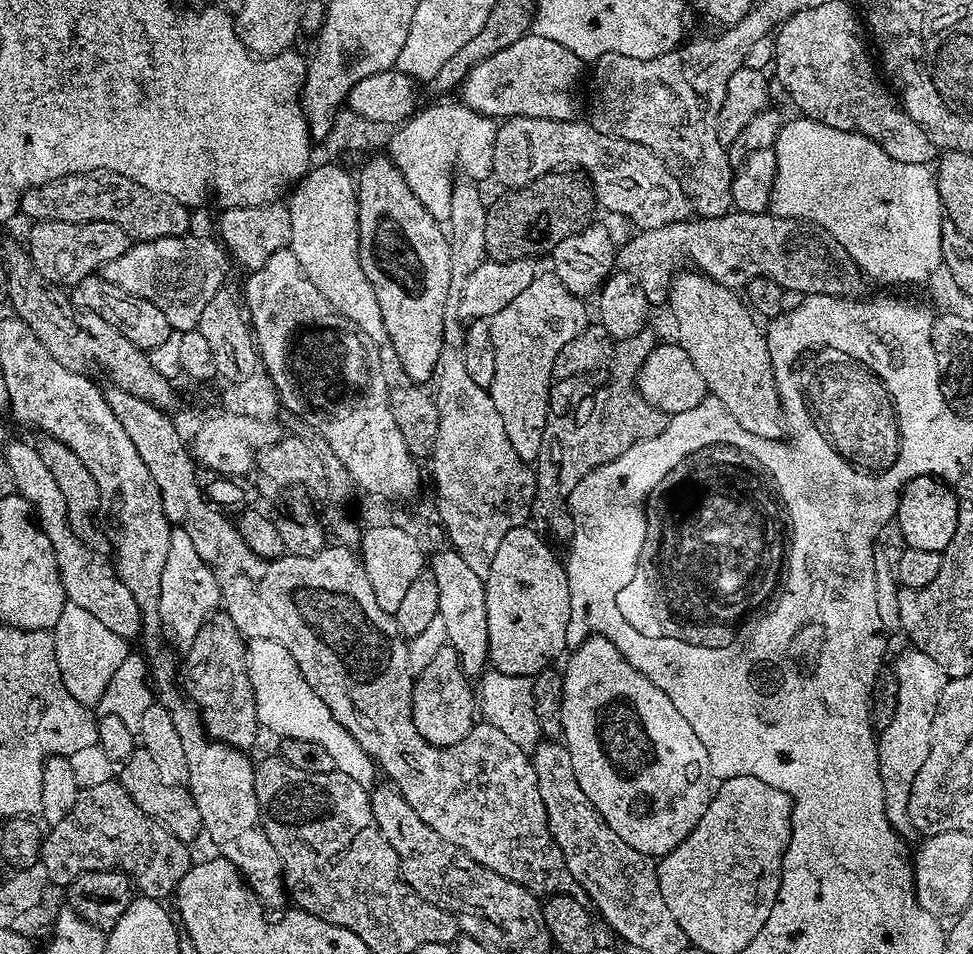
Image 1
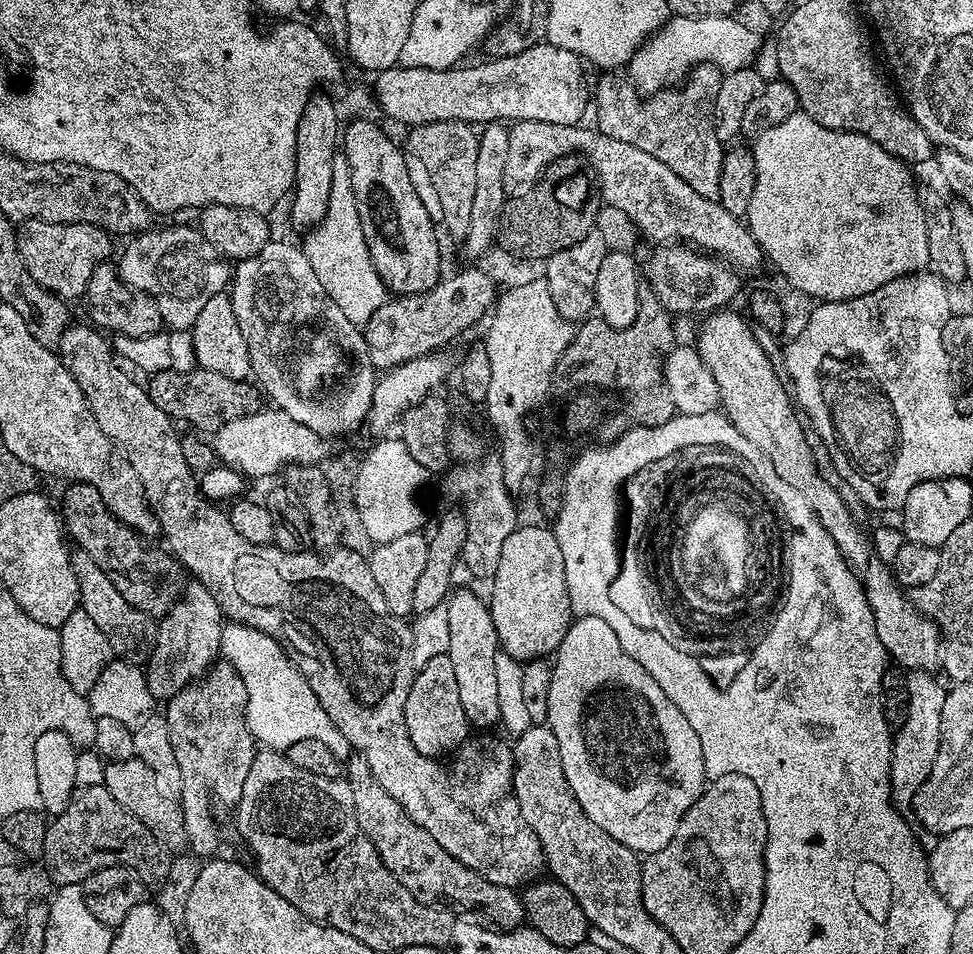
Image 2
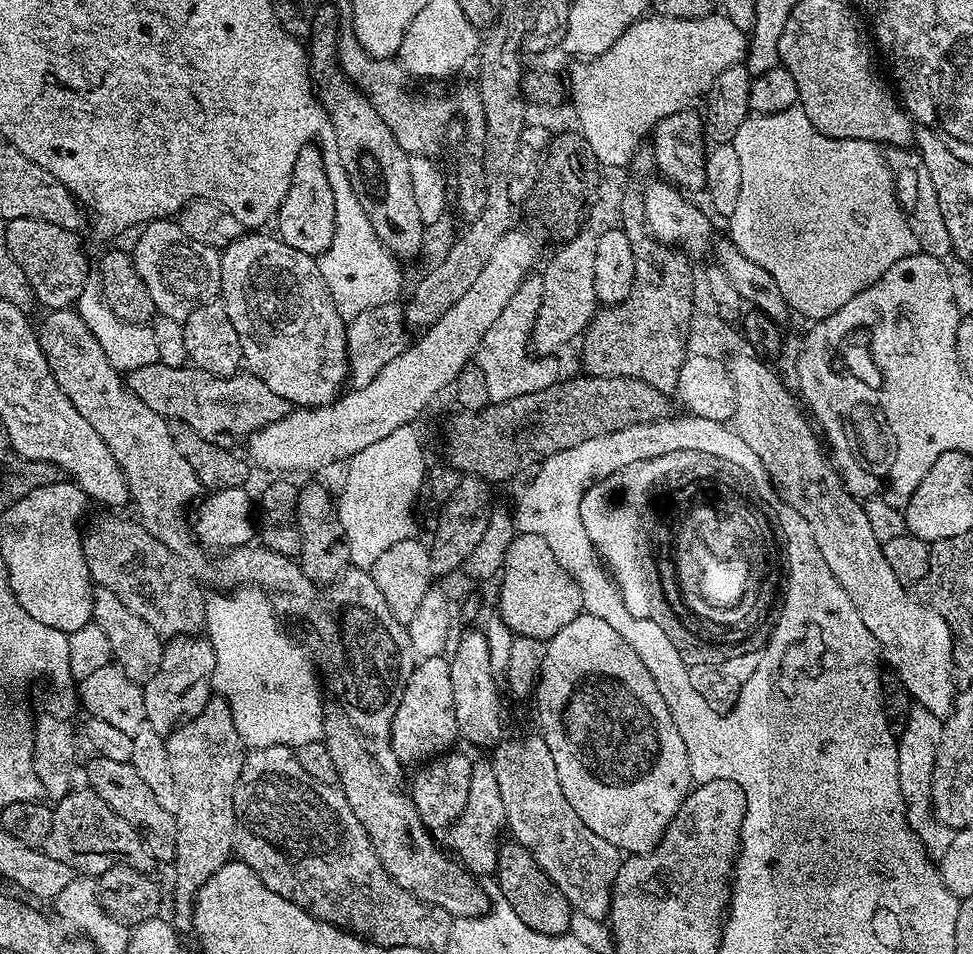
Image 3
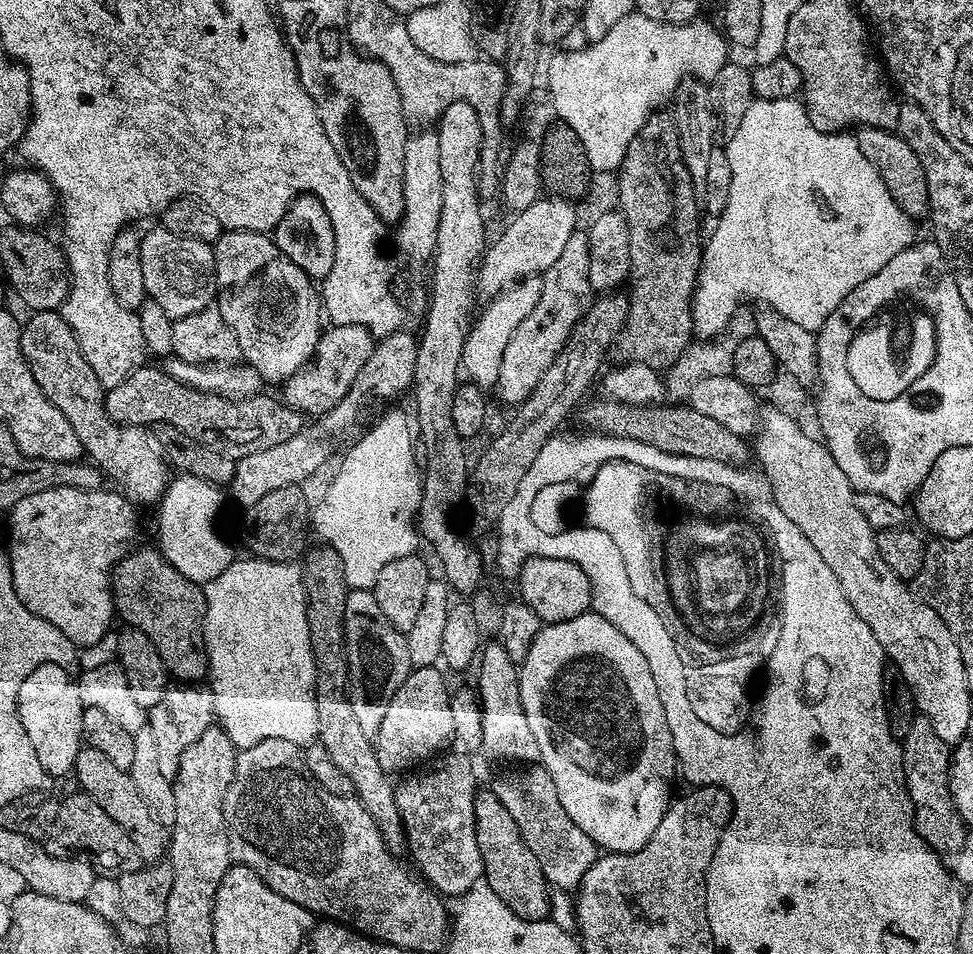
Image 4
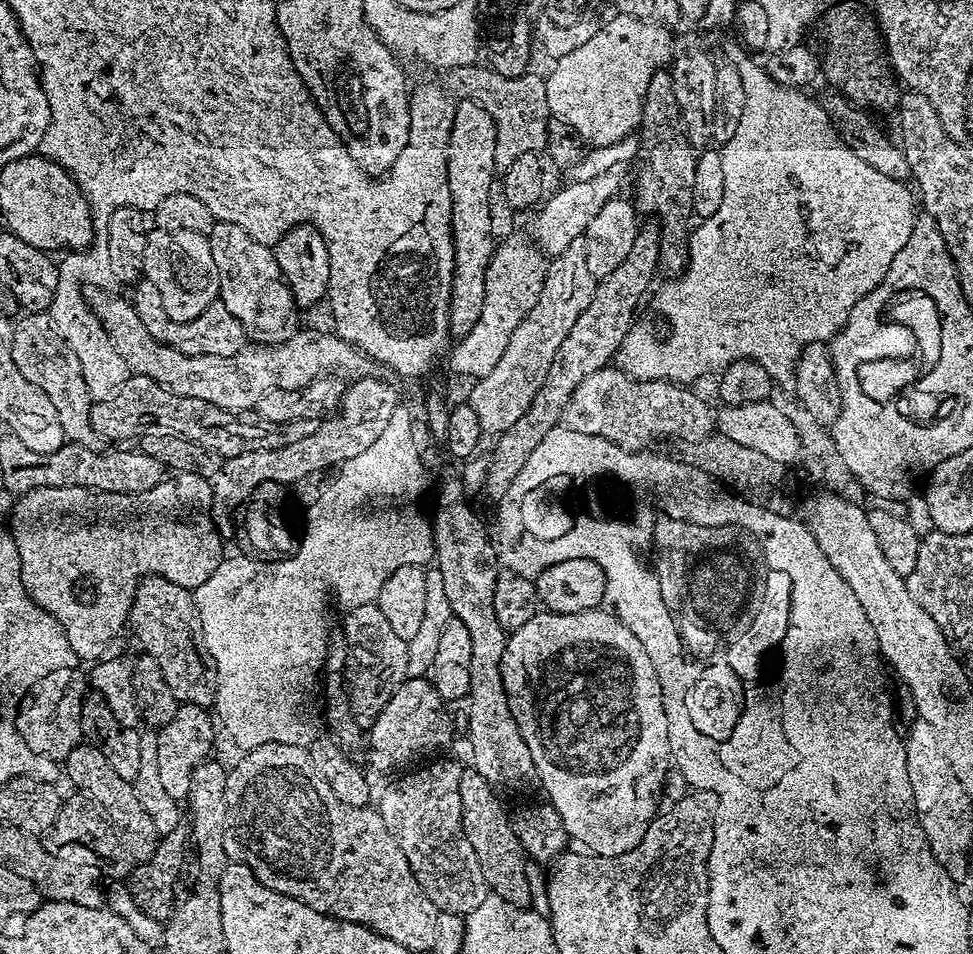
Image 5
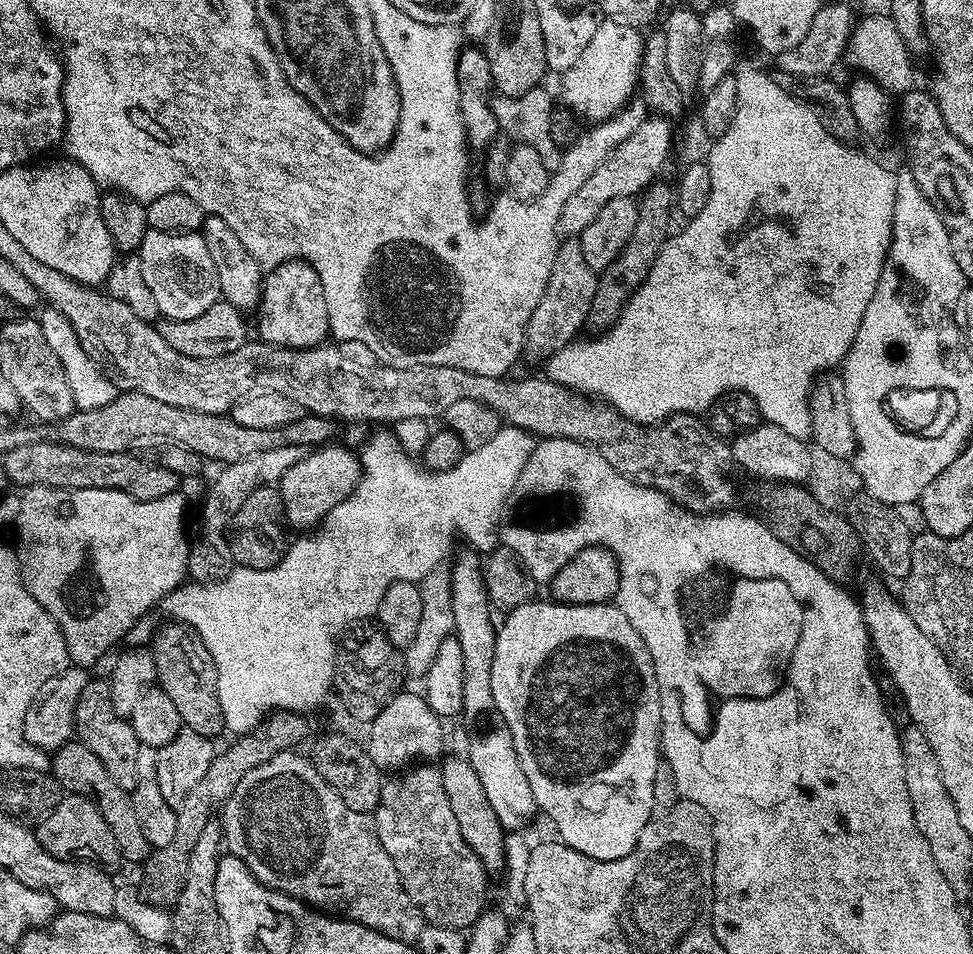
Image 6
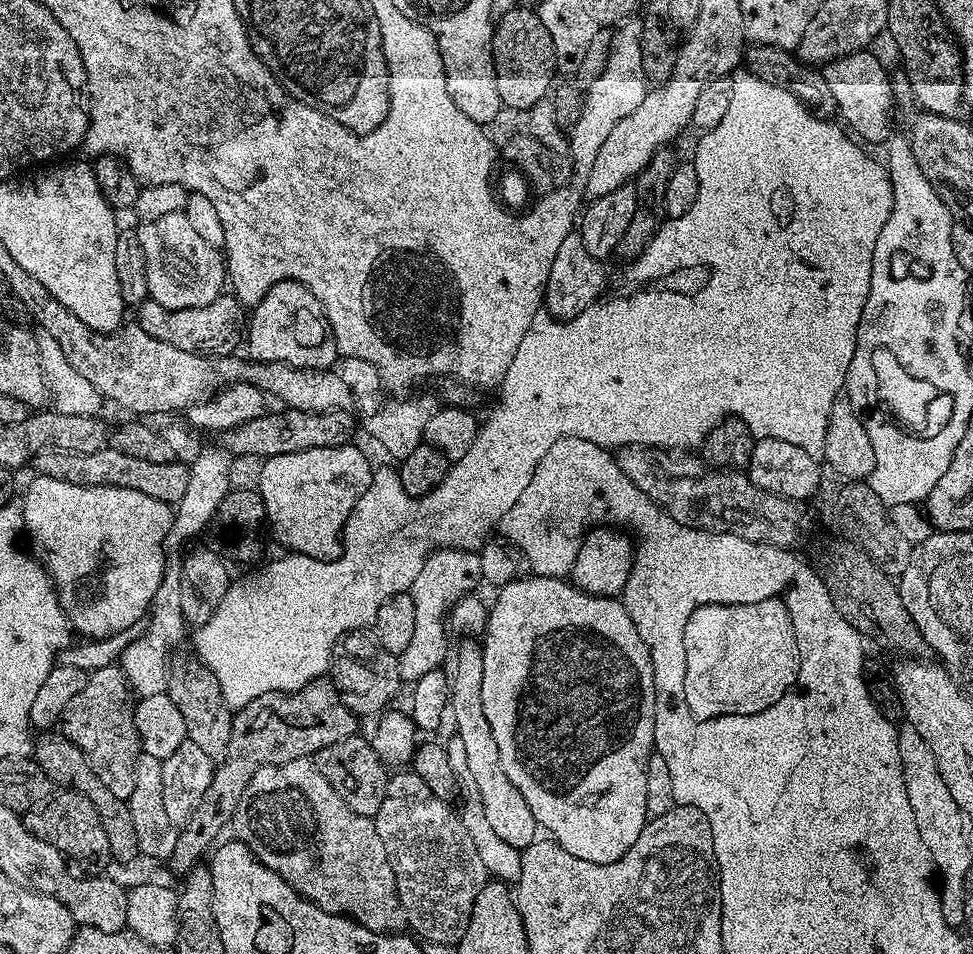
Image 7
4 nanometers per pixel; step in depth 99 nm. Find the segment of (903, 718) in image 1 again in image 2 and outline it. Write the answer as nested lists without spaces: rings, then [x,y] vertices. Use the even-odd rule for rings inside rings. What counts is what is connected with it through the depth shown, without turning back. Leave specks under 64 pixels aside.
[[[912,670],[908,677],[908,713],[906,722],[902,722],[900,728],[895,729],[892,741],[892,761],[890,762],[890,786],[892,787],[892,805],[899,812],[905,814],[912,812],[912,803],[918,794],[918,790],[926,782],[930,770],[934,766],[934,758],[938,758],[938,746],[940,745],[940,731],[942,730],[942,702],[944,701],[945,685],[940,685],[932,677],[928,670]]]

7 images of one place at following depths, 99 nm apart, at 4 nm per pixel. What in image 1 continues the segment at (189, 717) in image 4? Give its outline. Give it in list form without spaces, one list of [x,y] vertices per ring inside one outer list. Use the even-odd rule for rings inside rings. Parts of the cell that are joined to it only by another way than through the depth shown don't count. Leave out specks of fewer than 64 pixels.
[[[187,538],[172,539],[170,550],[166,554],[166,566],[158,598],[163,639],[169,645],[177,644],[180,650],[187,649],[188,645],[194,642],[198,630],[202,630],[209,616],[213,615],[221,604],[218,578],[214,578],[211,566],[202,562],[202,558],[198,558],[194,542],[190,542]]]

